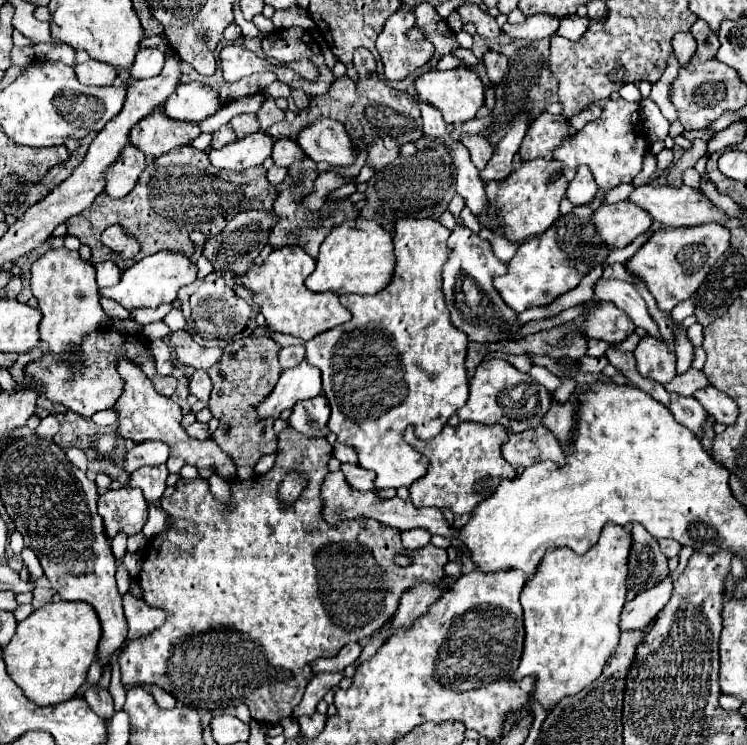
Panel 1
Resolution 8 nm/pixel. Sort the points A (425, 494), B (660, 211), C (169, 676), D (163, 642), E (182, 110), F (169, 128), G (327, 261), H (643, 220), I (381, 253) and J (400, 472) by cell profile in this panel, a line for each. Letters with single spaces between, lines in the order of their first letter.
A
B
C D
E
F
G I
H
J

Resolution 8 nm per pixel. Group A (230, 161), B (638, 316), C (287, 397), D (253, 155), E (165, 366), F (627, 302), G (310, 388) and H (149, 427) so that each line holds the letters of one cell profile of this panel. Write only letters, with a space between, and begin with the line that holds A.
A D
B F
C G
E
H

